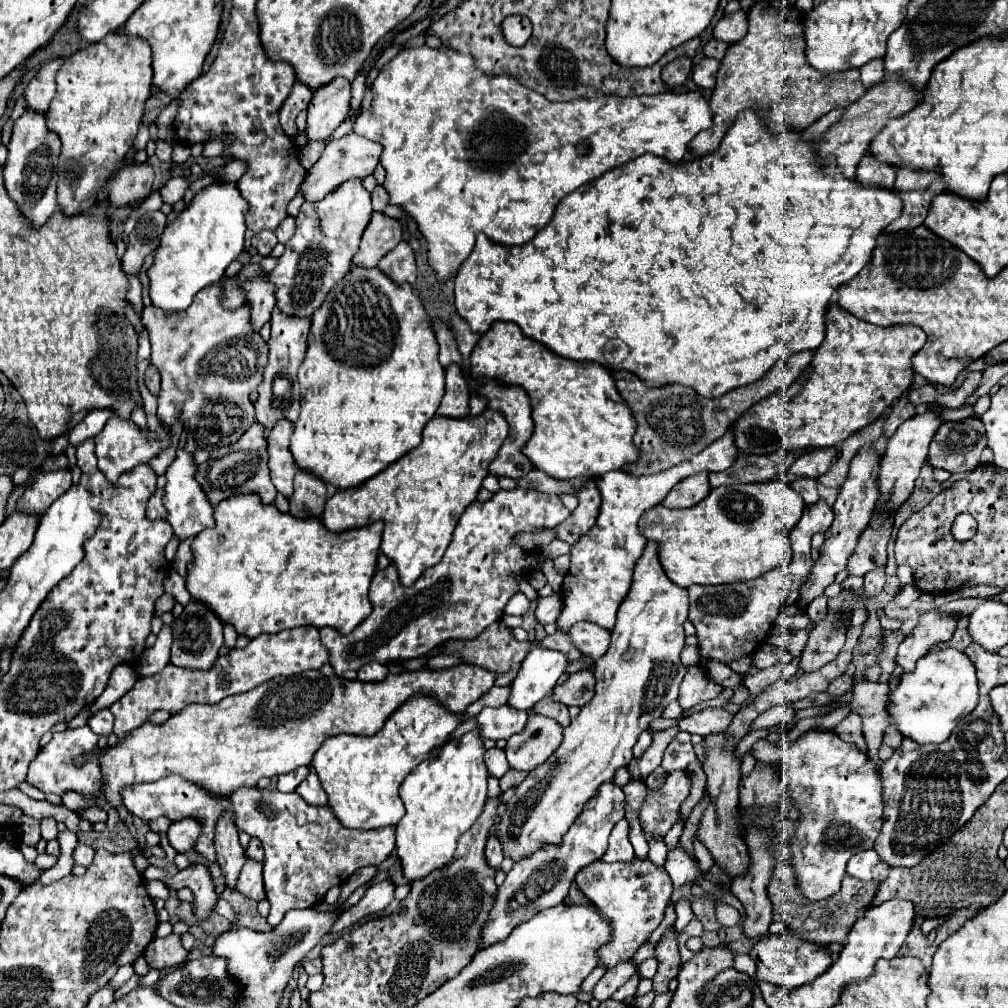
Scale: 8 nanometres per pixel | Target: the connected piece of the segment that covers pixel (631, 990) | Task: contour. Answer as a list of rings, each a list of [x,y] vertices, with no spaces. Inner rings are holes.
[[[634,975],[626,985],[622,985],[614,995],[612,995],[612,999],[616,999],[616,1001],[622,1001],[624,997],[628,997],[628,995],[634,995],[636,993],[636,987],[638,987],[638,983],[640,983],[640,979],[638,979],[638,975]]]

